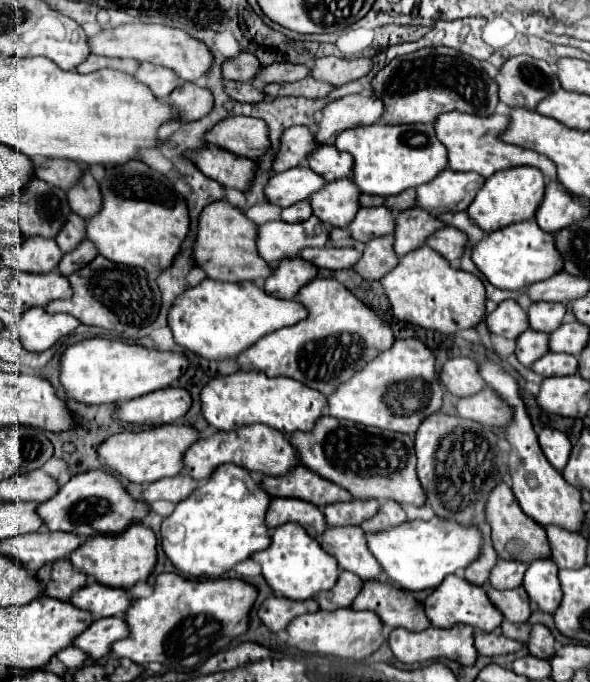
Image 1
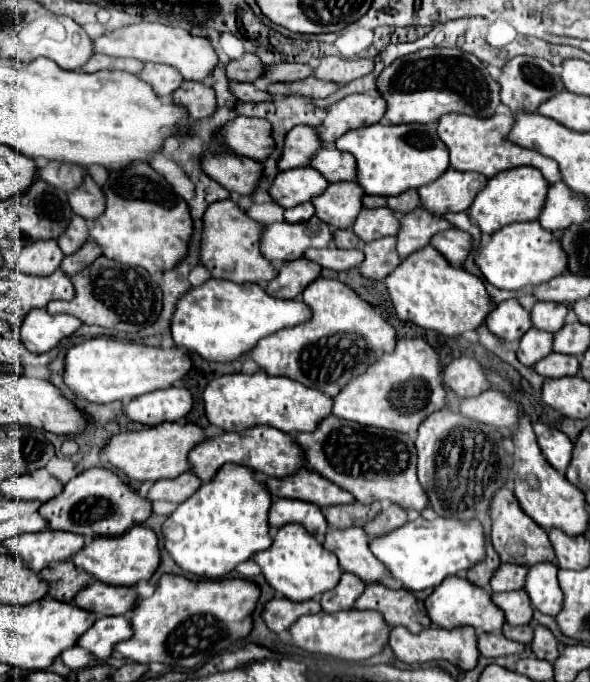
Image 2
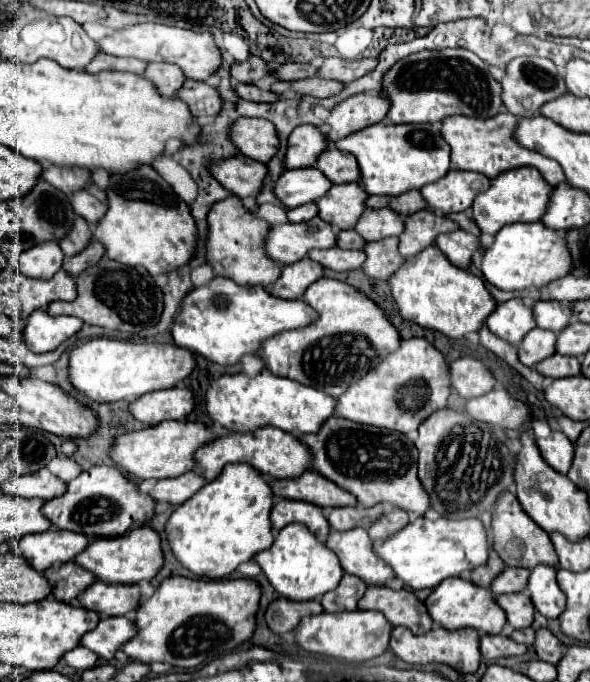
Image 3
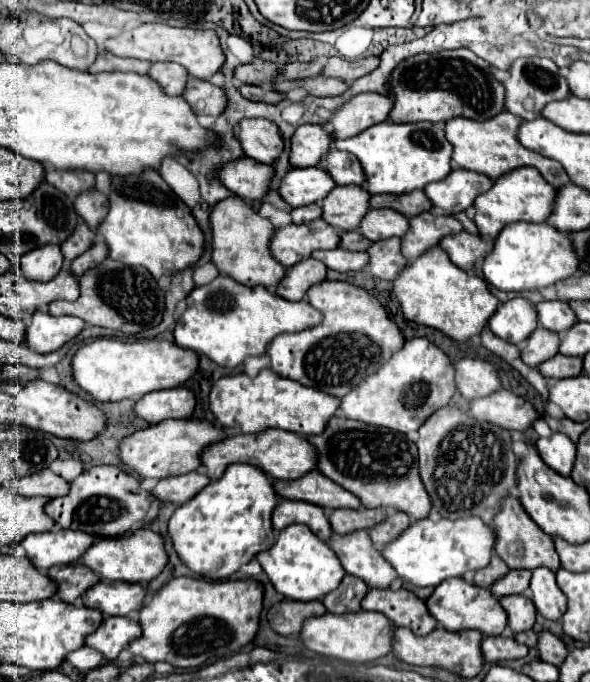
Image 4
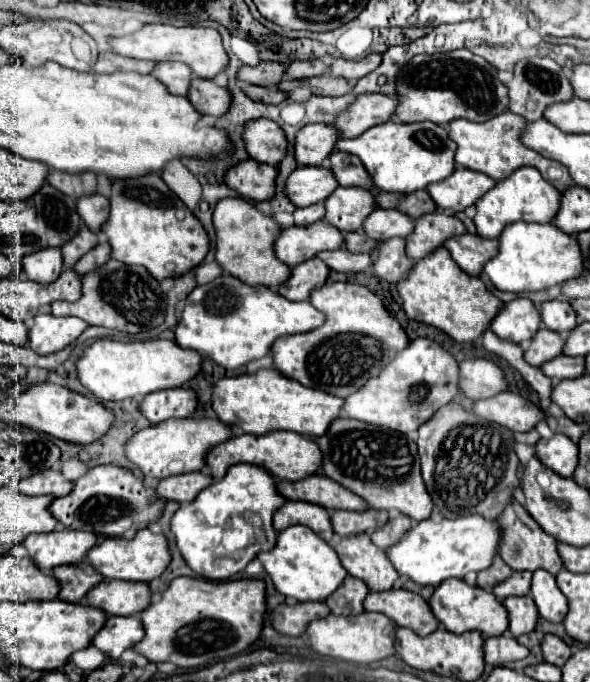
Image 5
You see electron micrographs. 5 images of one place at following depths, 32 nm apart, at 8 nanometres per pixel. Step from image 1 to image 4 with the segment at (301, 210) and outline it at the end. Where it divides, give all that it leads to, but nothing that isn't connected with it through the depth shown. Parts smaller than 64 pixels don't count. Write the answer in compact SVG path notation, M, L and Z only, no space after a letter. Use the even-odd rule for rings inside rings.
M320 202L292 210L292 220L294 220L294 224L308 224L308 222L320 218L320 216L322 216L322 204L320 204Z

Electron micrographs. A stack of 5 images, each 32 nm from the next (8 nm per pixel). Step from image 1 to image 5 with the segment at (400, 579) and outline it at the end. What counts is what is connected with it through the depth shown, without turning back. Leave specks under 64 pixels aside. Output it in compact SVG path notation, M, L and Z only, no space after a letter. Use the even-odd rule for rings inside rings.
M480 514L456 518L456 520L424 520L418 522L398 544L394 544L386 554L394 568L418 584L438 586L448 578L464 578L468 572L486 570L492 564L502 530L496 520L486 520Z

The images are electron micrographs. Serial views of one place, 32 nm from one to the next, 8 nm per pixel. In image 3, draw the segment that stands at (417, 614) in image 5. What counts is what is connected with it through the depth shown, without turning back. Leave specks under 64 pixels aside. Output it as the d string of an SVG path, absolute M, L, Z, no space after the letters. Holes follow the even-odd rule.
M370 586L358 606L362 610L378 610L392 626L410 628L414 634L428 632L434 626L424 602L420 602L414 592L404 588L390 590L386 586Z

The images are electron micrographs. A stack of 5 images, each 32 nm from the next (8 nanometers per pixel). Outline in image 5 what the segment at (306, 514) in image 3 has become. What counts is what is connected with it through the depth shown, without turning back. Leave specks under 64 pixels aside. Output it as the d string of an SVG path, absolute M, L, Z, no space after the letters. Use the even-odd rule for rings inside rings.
M286 502L276 514L274 514L274 528L286 530L288 526L302 524L312 528L320 538L330 542L332 538L332 524L330 524L330 512L318 504L308 502Z

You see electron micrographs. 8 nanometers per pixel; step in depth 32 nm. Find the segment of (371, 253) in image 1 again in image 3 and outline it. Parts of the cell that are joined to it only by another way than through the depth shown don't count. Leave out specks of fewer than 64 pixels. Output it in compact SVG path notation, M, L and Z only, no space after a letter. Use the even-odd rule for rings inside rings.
M384 238L378 242L366 244L366 262L364 272L370 278L388 280L392 274L406 262L398 252L398 238Z

